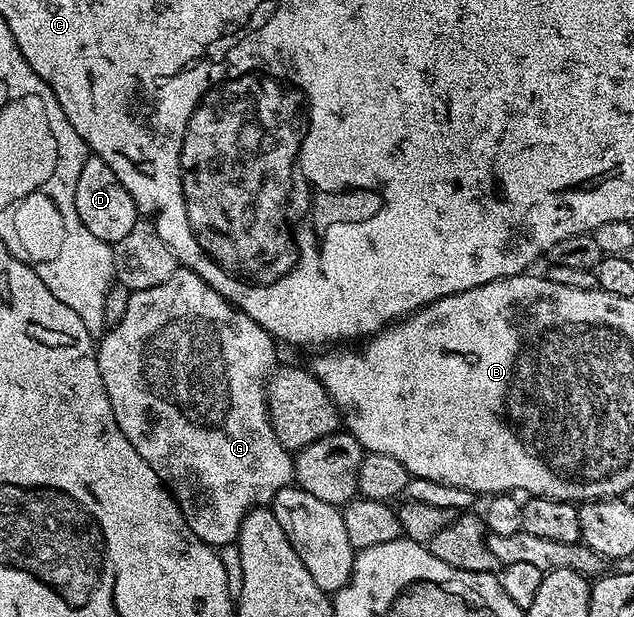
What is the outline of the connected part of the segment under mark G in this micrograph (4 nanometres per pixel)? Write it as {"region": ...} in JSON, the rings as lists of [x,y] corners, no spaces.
{"region":[[[180,266],[173,273],[173,277],[169,277],[169,281],[164,281],[162,285],[153,285],[153,289],[132,291],[125,315],[97,343],[101,381],[105,385],[105,393],[109,393],[109,405],[113,405],[113,417],[121,433],[129,437],[129,445],[133,445],[133,449],[137,449],[137,453],[145,457],[145,465],[149,465],[149,469],[153,469],[153,473],[157,473],[160,481],[169,488],[185,521],[189,521],[189,529],[193,529],[193,533],[197,533],[201,541],[216,549],[234,544],[239,538],[241,521],[247,516],[247,512],[252,507],[270,504],[278,491],[292,482],[295,474],[292,452],[285,450],[277,441],[273,425],[267,416],[265,388],[267,376],[277,363],[275,347],[277,348],[276,340],[265,329],[261,329],[261,325],[253,321],[253,317],[237,310],[229,300],[221,297],[221,293],[217,293],[217,289],[210,287],[205,280],[197,277],[197,273],[185,266]]]}

